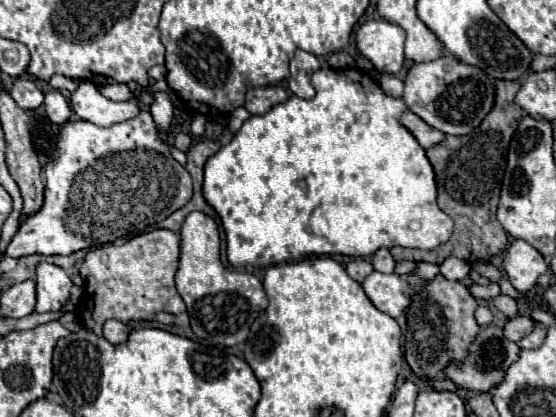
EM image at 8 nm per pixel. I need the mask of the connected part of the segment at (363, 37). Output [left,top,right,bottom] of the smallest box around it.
[356,20,404,74]

